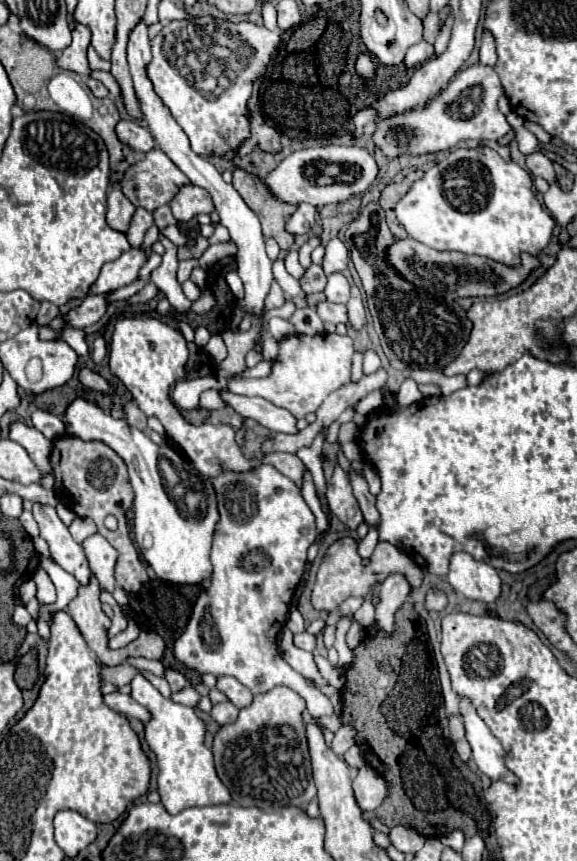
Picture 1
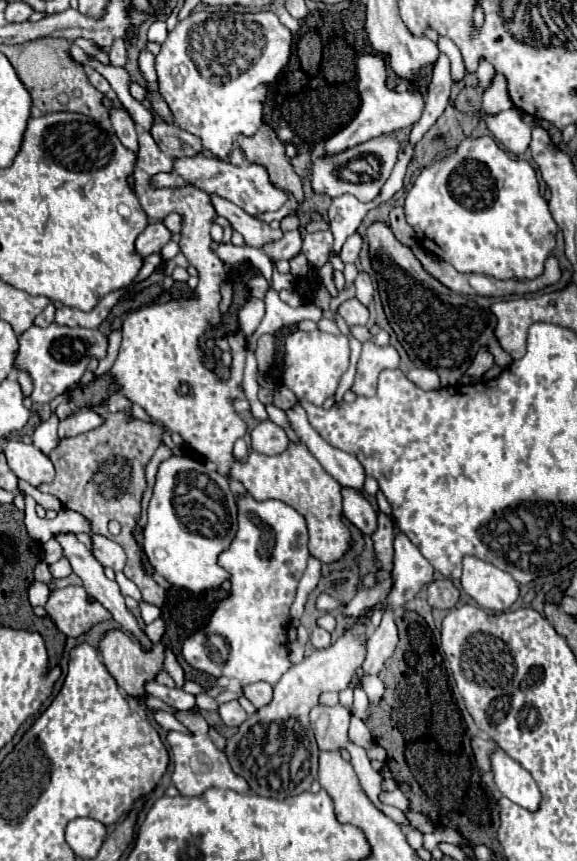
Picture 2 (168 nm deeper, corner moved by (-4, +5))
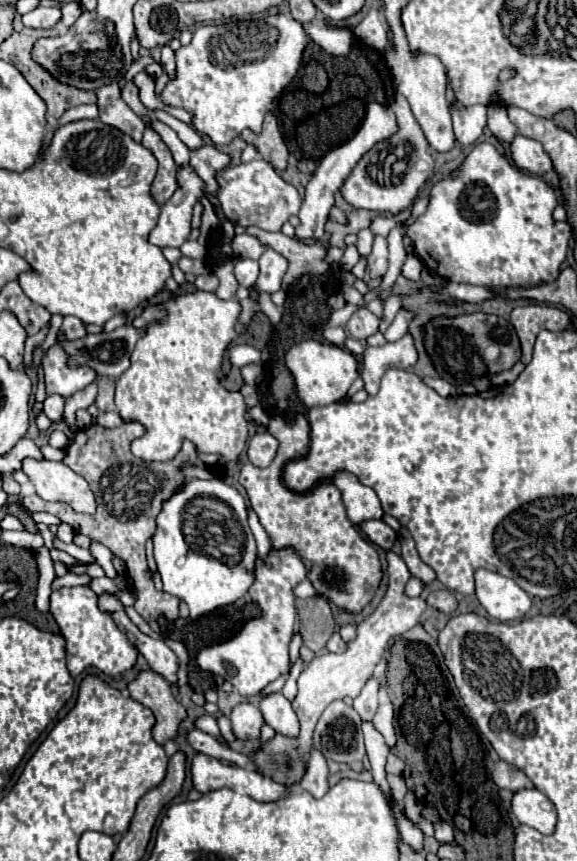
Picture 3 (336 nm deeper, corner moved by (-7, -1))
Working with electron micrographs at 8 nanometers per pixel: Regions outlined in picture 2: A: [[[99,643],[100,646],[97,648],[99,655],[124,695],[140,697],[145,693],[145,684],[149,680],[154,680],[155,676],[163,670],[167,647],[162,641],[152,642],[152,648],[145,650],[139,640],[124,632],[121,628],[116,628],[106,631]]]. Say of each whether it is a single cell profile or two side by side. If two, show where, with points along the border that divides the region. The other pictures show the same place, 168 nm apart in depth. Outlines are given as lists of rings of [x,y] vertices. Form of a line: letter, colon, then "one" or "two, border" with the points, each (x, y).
A: one

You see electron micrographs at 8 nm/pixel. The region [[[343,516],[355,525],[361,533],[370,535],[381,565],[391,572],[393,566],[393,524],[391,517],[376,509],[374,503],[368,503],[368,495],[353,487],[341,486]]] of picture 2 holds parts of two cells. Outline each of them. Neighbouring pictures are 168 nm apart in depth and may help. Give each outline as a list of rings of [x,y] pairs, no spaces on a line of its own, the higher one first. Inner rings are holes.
[[[341,486],[342,495],[342,512],[343,516],[355,525],[361,533],[370,535],[374,534],[377,528],[377,509],[374,503],[368,503],[368,495],[364,495],[361,490],[353,487]]]
[[[377,509],[377,528],[371,536],[375,555],[378,556],[381,565],[385,571],[391,572],[393,566],[393,542],[395,534],[393,533],[393,524],[391,517]]]

